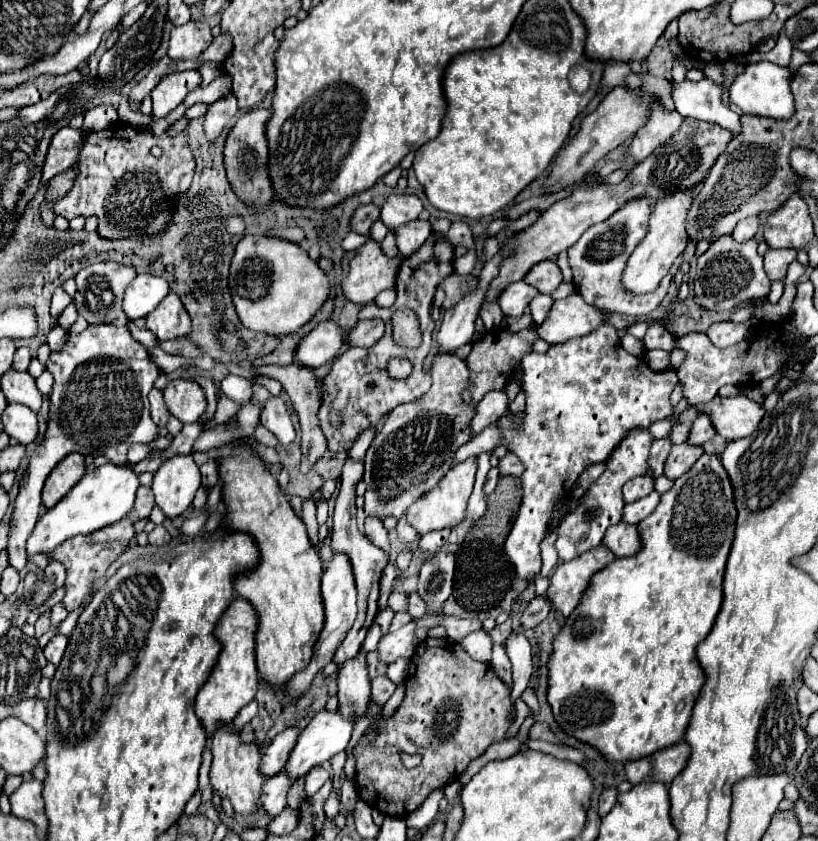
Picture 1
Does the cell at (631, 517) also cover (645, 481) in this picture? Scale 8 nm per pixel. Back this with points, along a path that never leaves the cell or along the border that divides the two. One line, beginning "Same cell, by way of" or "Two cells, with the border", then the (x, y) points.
Two cells, with the border (625, 504), (631, 504), (632, 502), (636, 502), (636, 500), (640, 500), (640, 498), (648, 497), (655, 489)

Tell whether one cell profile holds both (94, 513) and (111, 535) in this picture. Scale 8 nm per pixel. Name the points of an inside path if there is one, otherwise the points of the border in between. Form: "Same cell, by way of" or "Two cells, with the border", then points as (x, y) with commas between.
Two cells, with the border (66, 541), (80, 534), (90, 535), (96, 533), (96, 530), (104, 529), (106, 526), (115, 525), (116, 522), (119, 522), (131, 513), (135, 501)

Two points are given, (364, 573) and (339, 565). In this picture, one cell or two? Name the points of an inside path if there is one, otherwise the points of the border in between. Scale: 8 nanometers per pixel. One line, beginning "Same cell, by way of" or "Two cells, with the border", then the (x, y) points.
Two cells, with the border (334, 553), (345, 552), (349, 554), (356, 581), (358, 605), (356, 621), (345, 635), (344, 641), (338, 646), (338, 649)

